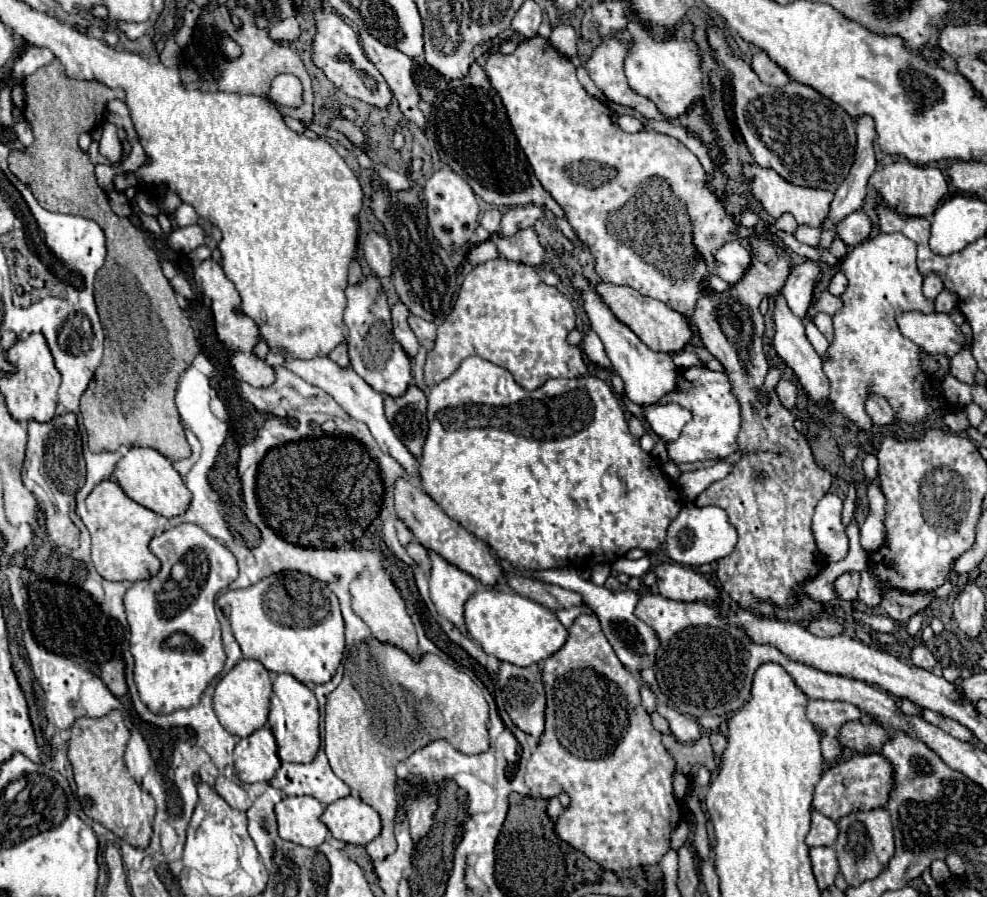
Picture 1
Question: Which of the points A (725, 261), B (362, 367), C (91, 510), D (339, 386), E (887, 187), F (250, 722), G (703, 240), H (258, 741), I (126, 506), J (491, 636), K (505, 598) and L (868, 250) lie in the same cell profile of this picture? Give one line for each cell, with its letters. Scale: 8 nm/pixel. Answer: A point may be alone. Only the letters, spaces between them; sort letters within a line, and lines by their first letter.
A
B
C I
D
E
F
G
H
J K
L

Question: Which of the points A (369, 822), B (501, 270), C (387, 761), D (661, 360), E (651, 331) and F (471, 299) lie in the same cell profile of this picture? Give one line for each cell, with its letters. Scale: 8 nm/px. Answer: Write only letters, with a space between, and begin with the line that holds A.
A
B F
C
D
E

